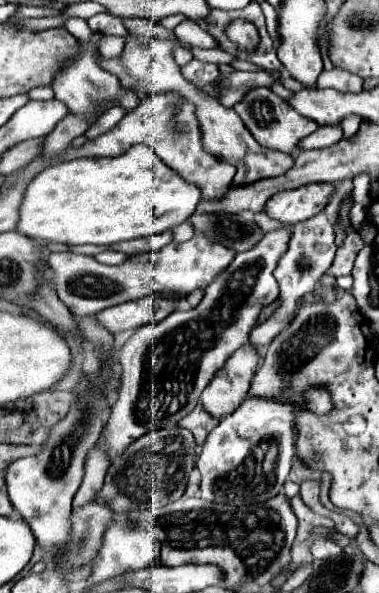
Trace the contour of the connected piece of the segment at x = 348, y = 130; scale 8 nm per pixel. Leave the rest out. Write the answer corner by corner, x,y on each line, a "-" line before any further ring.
349,115
344,118
344,120
340,123
340,126
344,132
344,138
350,138
358,132
360,127
361,119
356,115

